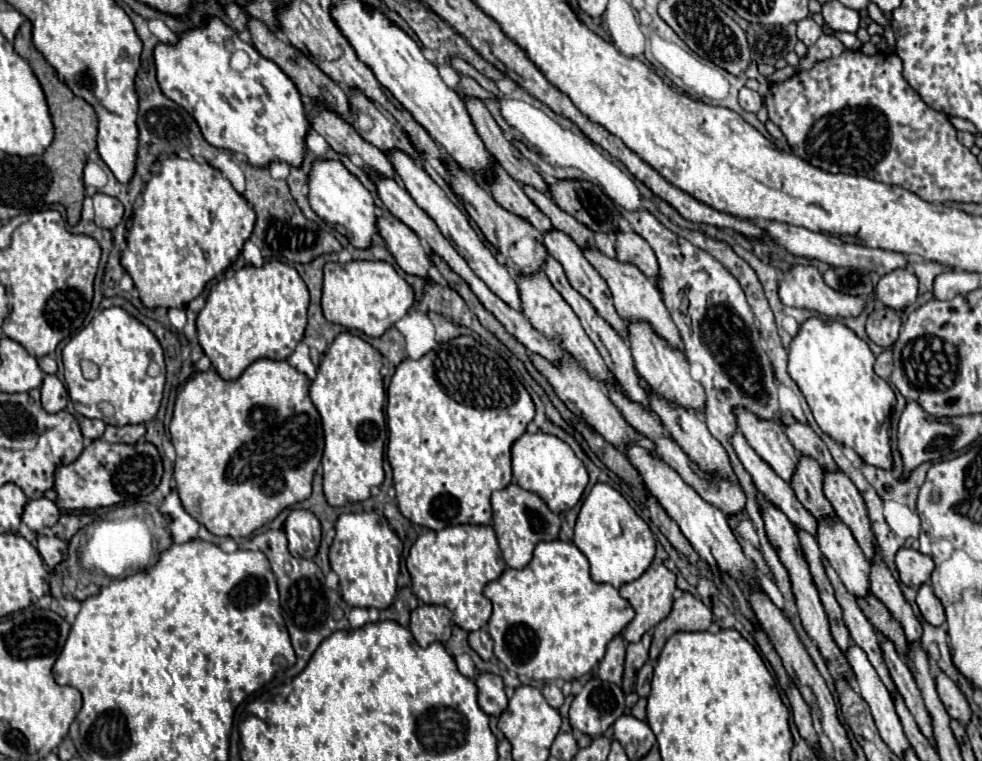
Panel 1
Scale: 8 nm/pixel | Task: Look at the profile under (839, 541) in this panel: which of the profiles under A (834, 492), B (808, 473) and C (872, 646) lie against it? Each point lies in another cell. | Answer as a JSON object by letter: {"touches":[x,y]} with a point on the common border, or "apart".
{"A":{"touches":[855,540]},"B":{"touches":[827,519]},"C":{"touches":[841,580]}}

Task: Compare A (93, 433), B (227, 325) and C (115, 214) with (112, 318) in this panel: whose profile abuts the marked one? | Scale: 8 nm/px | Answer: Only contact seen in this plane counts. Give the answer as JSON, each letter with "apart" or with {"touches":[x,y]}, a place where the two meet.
{"A":{"touches":[96,418]},"B":"apart","C":"apart"}

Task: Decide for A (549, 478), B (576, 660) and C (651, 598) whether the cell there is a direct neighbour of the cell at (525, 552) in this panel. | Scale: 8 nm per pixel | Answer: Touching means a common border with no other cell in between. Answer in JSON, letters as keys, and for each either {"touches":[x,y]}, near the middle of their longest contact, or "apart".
{"A":{"touches":[539,497]},"B":{"touches":[532,555]},"C":"apart"}

